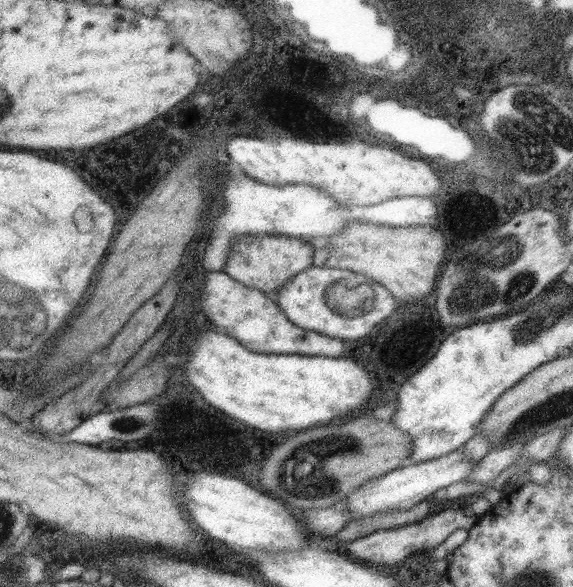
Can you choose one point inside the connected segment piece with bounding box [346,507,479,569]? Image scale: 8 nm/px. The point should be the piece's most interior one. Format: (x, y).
(384, 547)

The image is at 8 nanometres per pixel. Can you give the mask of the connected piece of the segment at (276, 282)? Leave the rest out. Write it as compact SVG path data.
M267 234L247 240L237 238L227 252L227 262L222 271L243 286L272 295L287 282L287 278L293 278L309 266L313 266L313 247L309 243L285 234Z

